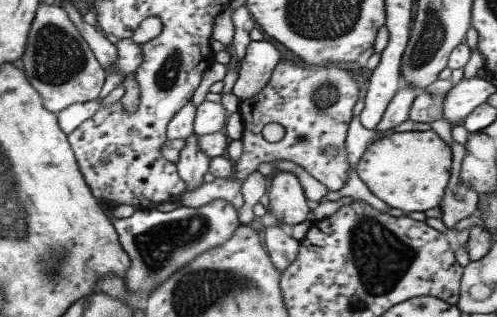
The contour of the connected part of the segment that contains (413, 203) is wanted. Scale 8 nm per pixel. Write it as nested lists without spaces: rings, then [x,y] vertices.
[[[432,129],[392,132],[372,141],[355,166],[366,188],[390,208],[404,212],[424,212],[438,206],[450,176],[450,147]]]

